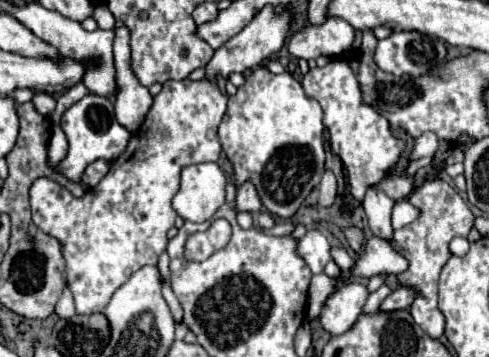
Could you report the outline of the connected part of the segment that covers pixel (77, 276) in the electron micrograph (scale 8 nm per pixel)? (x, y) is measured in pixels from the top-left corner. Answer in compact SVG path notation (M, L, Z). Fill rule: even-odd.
M168 80L162 84L162 92L154 96L152 108L146 114L144 124L132 134L128 148L110 164L110 172L82 198L72 196L70 190L62 188L58 182L48 178L38 178L30 186L30 208L34 224L54 236L62 246L62 256L66 260L66 280L76 302L76 314L96 314L104 312L110 296L120 288L136 270L144 266L158 266L160 254L168 244L168 230L174 226L176 212L170 202L180 188L180 170L186 164L214 162L220 158L218 124L226 112L226 94L222 94L212 80Z

